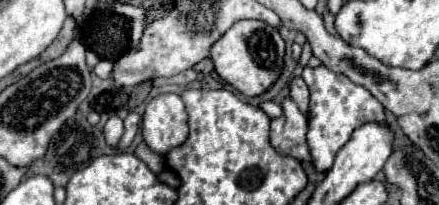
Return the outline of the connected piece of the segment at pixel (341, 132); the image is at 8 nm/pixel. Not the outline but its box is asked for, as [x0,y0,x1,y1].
[302,66,386,172]

